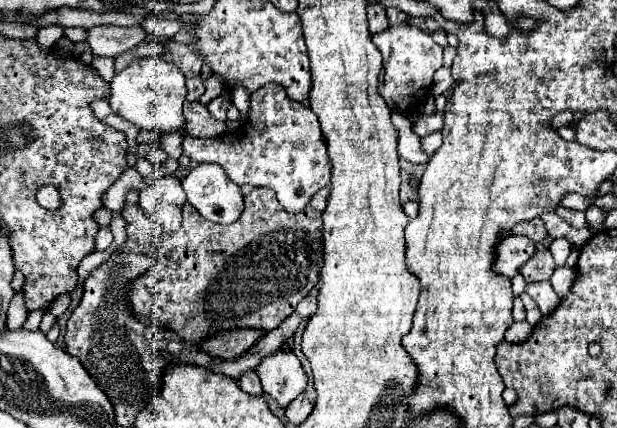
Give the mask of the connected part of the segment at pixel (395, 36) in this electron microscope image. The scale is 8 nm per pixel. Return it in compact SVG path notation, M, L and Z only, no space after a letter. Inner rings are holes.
M411 24L389 26L385 32L379 32L373 36L373 44L379 48L383 56L383 76L377 86L379 94L385 98L387 106L393 112L399 112L403 116L417 112L433 82L435 70L441 68L443 48L435 44L429 32Z

